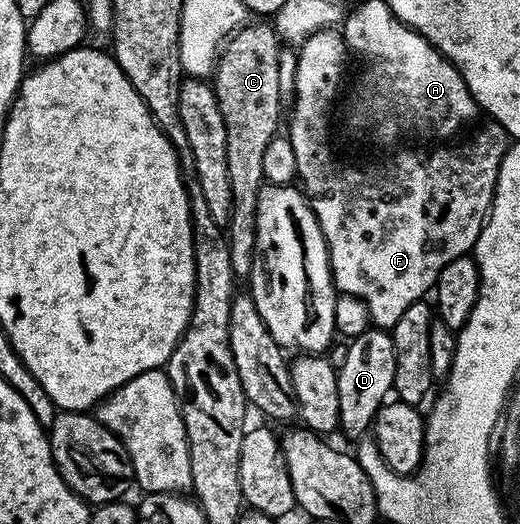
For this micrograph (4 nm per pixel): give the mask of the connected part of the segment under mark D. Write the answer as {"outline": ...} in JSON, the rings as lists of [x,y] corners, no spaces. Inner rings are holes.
{"outline":[[[368,328],[348,345],[343,362],[337,368],[338,431],[344,432],[349,441],[355,442],[359,436],[371,432],[371,423],[375,421],[377,410],[392,395],[395,387],[393,376],[396,374],[396,354],[391,335],[384,329]]]}

